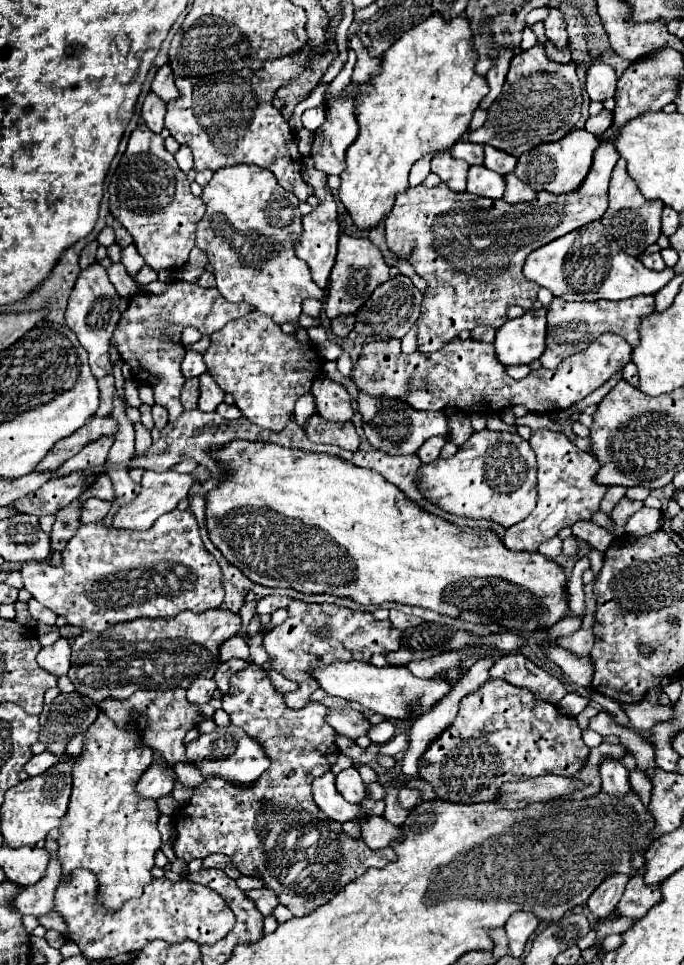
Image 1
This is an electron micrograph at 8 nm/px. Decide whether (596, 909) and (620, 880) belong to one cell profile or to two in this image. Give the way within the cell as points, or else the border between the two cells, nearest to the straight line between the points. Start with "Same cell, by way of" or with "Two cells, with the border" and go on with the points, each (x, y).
Same cell, by way of (598, 911)

